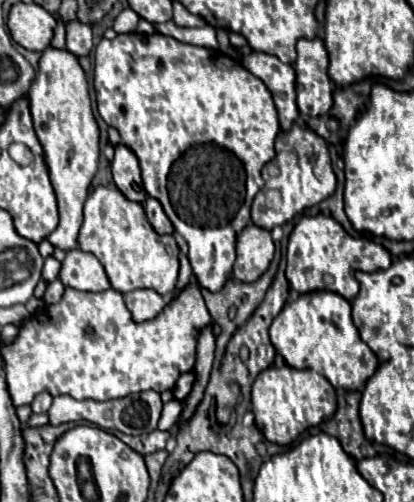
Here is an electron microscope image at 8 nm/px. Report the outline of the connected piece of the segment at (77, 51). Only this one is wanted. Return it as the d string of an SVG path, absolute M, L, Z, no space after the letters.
M68 22L66 26L66 50L76 58L88 56L92 50L92 28L82 22Z

